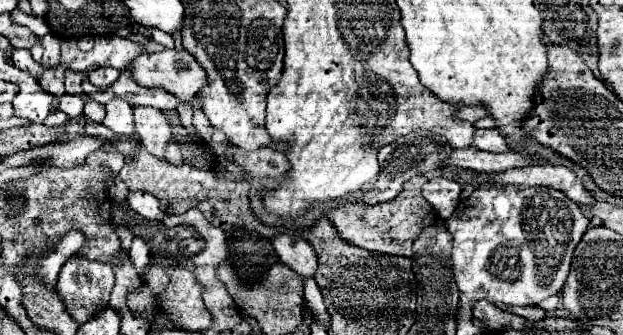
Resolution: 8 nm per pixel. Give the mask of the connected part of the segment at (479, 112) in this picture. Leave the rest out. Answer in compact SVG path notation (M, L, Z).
M464 106L456 113L458 118L470 123L475 123L487 115L488 111L484 106Z

